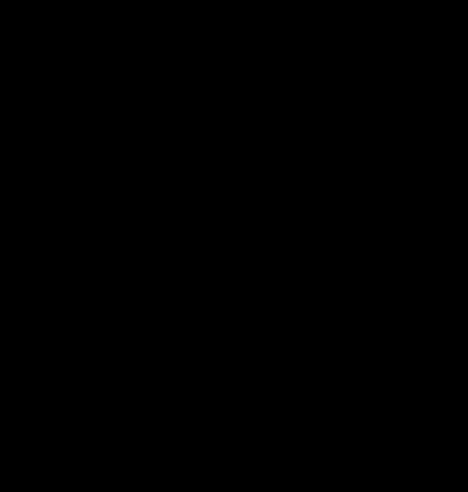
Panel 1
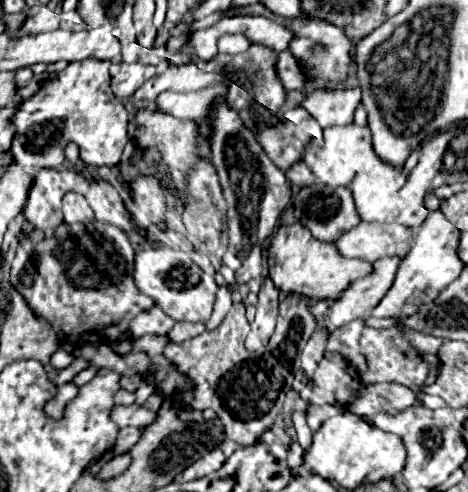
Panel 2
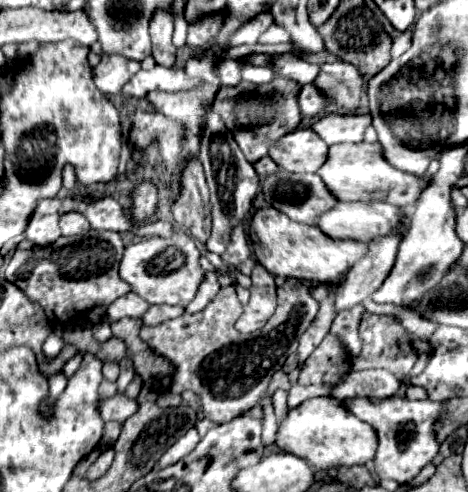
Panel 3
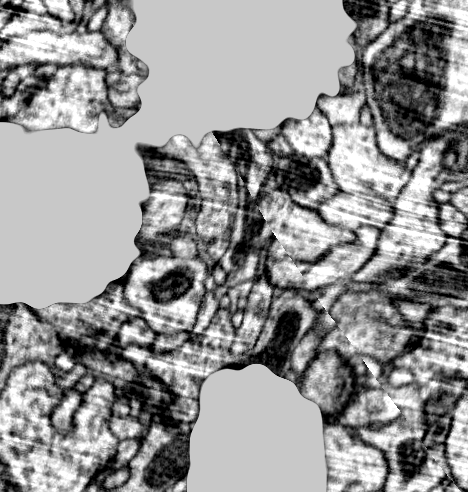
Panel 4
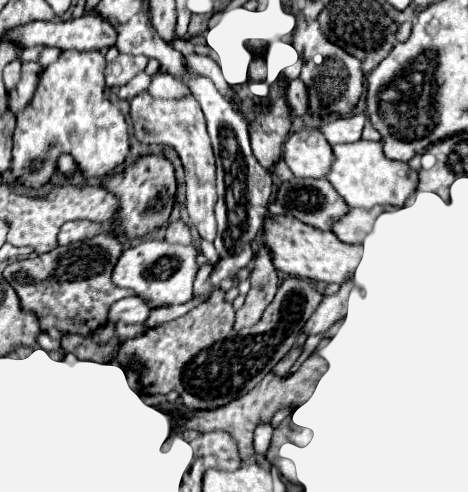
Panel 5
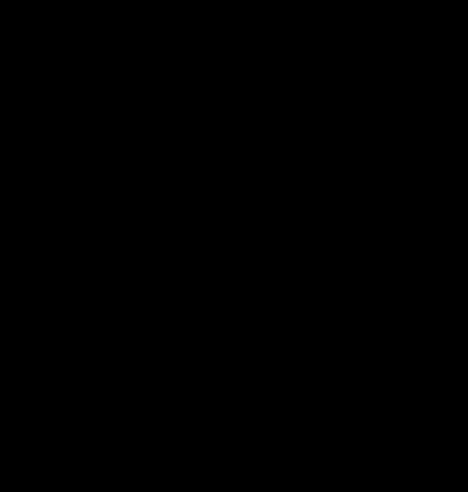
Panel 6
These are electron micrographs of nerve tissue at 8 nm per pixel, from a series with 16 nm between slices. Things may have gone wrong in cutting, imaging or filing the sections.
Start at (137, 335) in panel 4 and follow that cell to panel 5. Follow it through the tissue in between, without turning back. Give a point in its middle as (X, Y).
(125, 311)

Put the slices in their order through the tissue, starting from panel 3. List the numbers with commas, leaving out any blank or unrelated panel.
3, 2, 4, 5

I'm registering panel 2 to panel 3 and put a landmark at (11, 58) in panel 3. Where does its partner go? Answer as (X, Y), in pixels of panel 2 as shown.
(38, 75)

